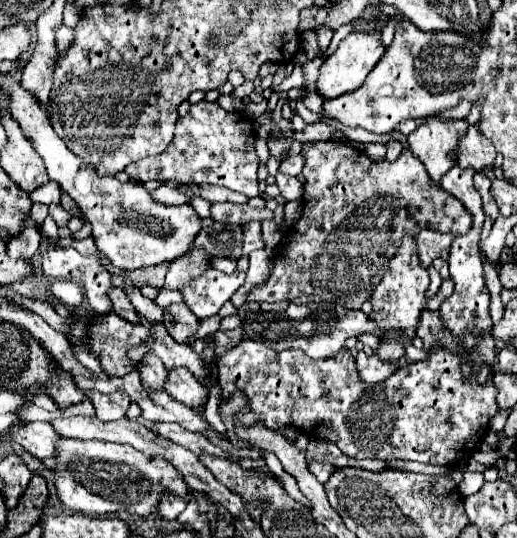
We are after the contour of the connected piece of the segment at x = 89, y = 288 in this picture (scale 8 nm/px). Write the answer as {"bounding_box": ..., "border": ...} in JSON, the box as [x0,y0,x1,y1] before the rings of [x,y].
{"bounding_box":[44,248,112,314],"border":[[[52,248],[44,256],[44,274],[56,280],[72,280],[82,286],[82,296],[90,300],[90,306],[98,314],[106,314],[112,310],[112,302],[108,298],[108,290],[112,288],[110,278],[112,274],[98,262],[96,256],[80,256],[74,248]]]}

